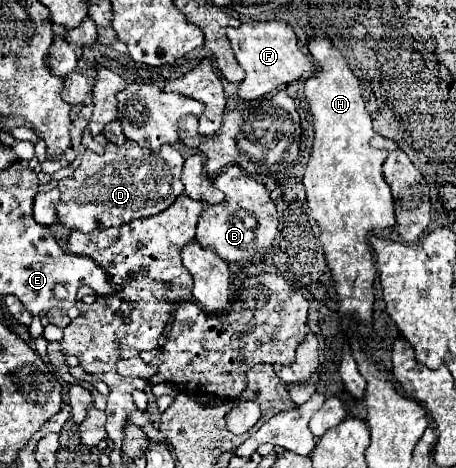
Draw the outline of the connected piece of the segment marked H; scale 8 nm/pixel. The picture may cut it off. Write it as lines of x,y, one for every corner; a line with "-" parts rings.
322,30
310,34
306,46
318,62
318,72
312,74
304,84
304,102
312,122
308,118
304,120
306,126
302,124
298,128
314,128
312,152
302,178
306,200
310,216
320,228
326,264
332,270
332,278
338,290
340,314
348,316
350,312
356,312
356,318
372,320
372,284
376,268
372,262
368,238
376,230
394,226
394,202
390,188
382,178
386,150
376,150
370,146
370,138
374,136
372,118
362,98
360,80
348,68
340,50

